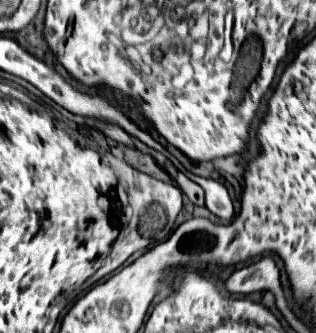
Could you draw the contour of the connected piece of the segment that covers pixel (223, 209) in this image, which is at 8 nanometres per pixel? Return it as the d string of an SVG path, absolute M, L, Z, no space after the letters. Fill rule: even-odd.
M196 178L198 184L204 186L204 192L206 192L206 208L218 216L220 220L224 222L230 222L234 210L232 210L232 200L228 196L228 190L216 182L216 180L210 180L210 178Z

